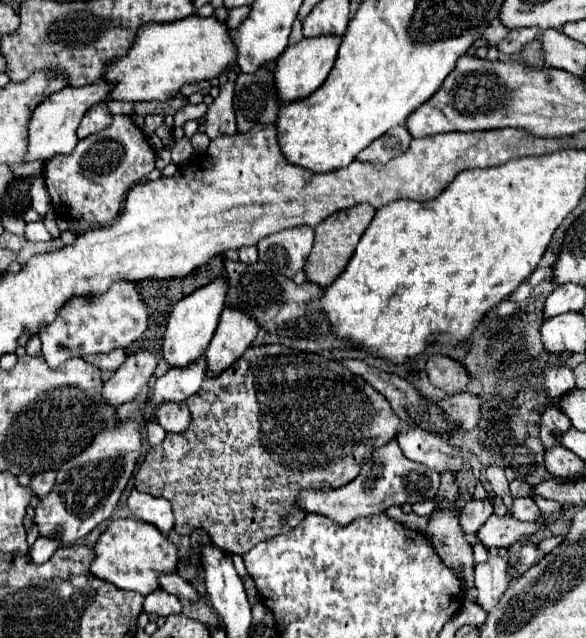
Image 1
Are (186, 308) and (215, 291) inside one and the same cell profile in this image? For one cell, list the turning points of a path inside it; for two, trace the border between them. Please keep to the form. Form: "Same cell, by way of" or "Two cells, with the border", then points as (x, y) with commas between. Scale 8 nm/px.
Same cell, by way of (200, 300)

